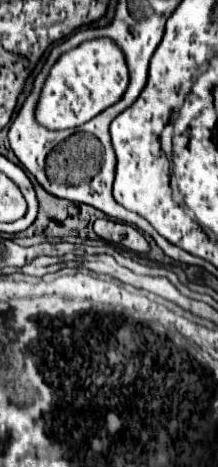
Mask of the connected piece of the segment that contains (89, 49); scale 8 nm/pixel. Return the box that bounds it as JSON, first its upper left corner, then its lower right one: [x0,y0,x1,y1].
[37,38,129,130]

